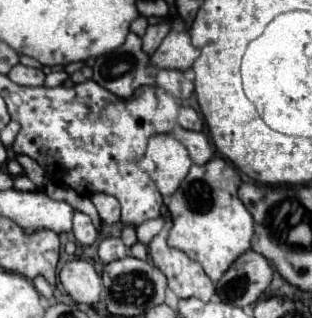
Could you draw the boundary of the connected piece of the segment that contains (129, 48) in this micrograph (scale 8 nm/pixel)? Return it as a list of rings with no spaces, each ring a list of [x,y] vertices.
[[[130,33],[122,47],[100,55],[92,69],[92,79],[122,99],[132,97],[138,87],[152,83],[156,75],[156,67],[142,51],[142,39],[136,33]]]

